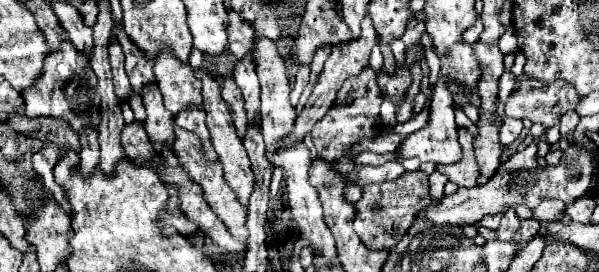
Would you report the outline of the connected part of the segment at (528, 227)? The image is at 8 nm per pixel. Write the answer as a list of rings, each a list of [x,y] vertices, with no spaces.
[[[528,219],[522,220],[521,225],[523,226],[519,231],[519,236],[515,236],[515,241],[519,241],[520,246],[525,246],[539,230],[539,222],[534,219]]]

